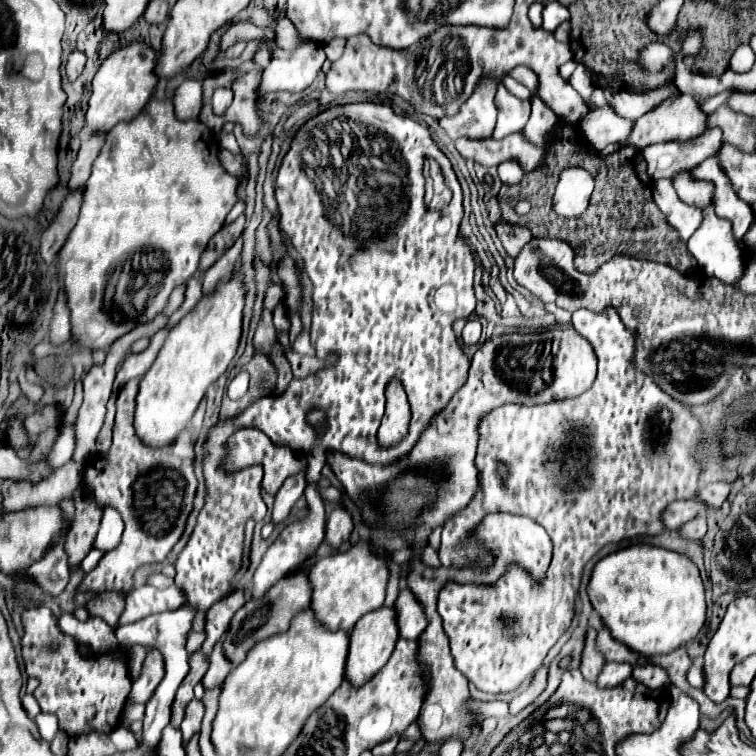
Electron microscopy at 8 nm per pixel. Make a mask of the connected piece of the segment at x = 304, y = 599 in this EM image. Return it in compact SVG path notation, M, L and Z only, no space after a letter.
M298 572L296 576L286 576L282 578L278 584L274 584L264 596L260 598L250 598L232 618L230 628L226 632L226 642L224 642L224 654L226 658L238 666L244 658L246 652L264 638L270 638L274 634L284 632L290 626L292 616L296 616L298 612L310 608L310 598L312 598L312 586L308 580L308 572Z

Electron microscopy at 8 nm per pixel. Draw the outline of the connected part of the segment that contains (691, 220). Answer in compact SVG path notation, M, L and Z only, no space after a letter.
M670 178L654 180L654 184L652 184L652 200L660 208L660 212L668 218L668 222L678 230L682 240L688 240L702 222L702 210L684 204L676 196L676 190L672 188Z

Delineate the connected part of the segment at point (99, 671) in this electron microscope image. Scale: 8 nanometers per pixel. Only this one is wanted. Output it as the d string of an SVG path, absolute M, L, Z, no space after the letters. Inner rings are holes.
M32 608L22 616L24 636L21 639L21 654L28 676L40 680L40 686L34 692L42 712L58 716L58 726L70 738L84 732L112 732L118 726L126 696L130 692L130 674L128 674L128 656L124 650L114 650L110 654L80 658L76 642L62 634L56 616L50 608ZM56 642L56 652L48 650L48 644Z

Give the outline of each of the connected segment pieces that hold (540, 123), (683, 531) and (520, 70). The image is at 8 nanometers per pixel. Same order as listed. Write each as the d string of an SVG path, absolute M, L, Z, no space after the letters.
M534 97L531 102L531 115L522 133L530 144L536 144L536 148L546 150L546 144L554 138L558 118L539 97Z
M698 516L680 526L680 536L686 540L702 540L704 534L706 534L706 518L704 516Z
M518 66L510 72L510 76L514 76L520 84L524 84L528 90L536 90L538 88L538 76L534 70L526 68L526 66Z

